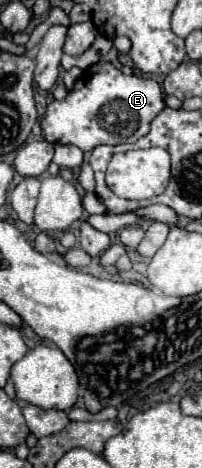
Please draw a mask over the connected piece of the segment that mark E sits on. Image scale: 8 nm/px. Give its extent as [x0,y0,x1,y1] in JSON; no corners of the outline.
[41,62,165,152]

